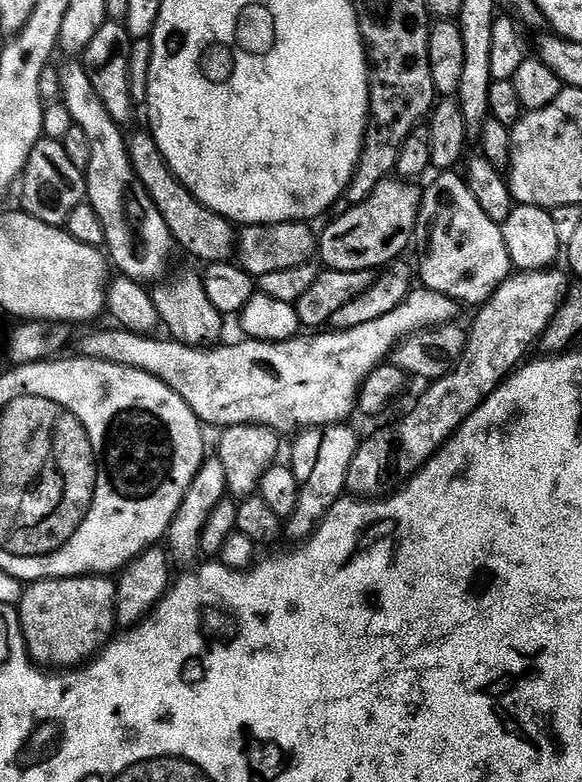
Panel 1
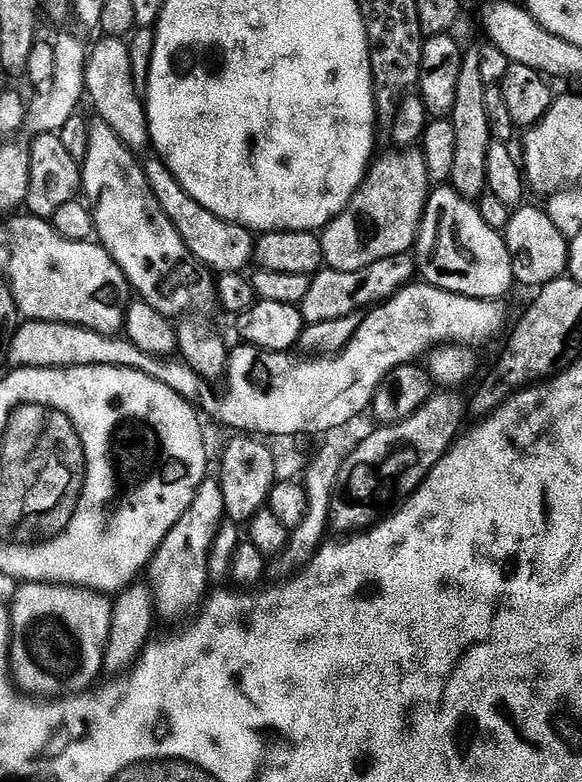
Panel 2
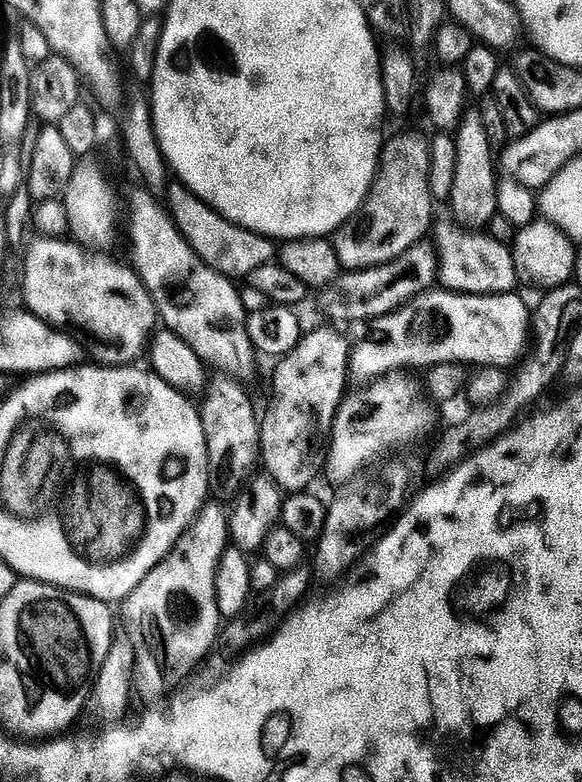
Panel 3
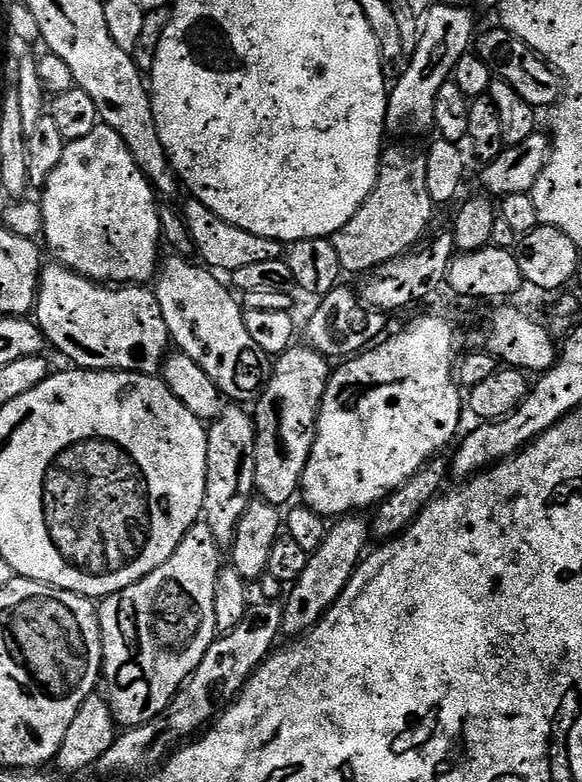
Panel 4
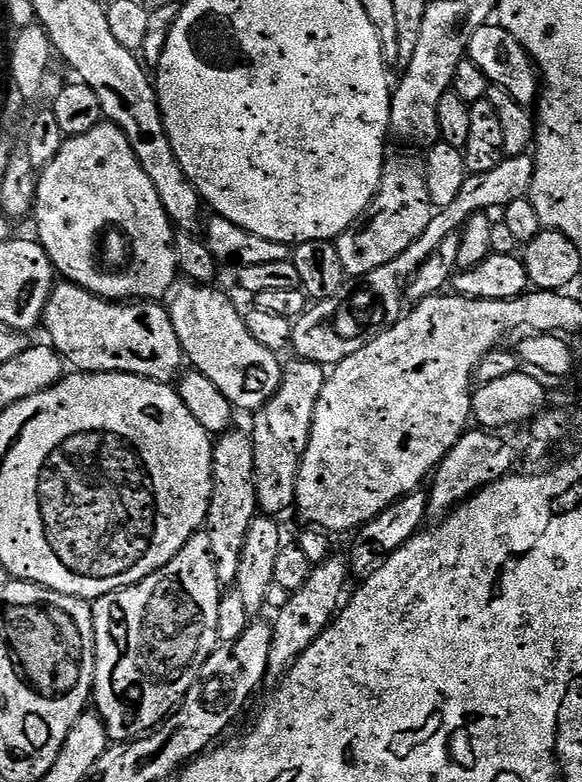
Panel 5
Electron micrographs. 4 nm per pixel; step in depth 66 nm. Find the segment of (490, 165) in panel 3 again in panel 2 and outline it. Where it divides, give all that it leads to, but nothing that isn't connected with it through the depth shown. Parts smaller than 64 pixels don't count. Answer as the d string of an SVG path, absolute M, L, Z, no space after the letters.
M465 51L462 74L458 74L458 94L454 98L454 110L450 117L454 126L454 170L451 187L469 202L484 196L487 184L487 150L493 142L490 118L486 118L486 85L482 78L479 51Z

